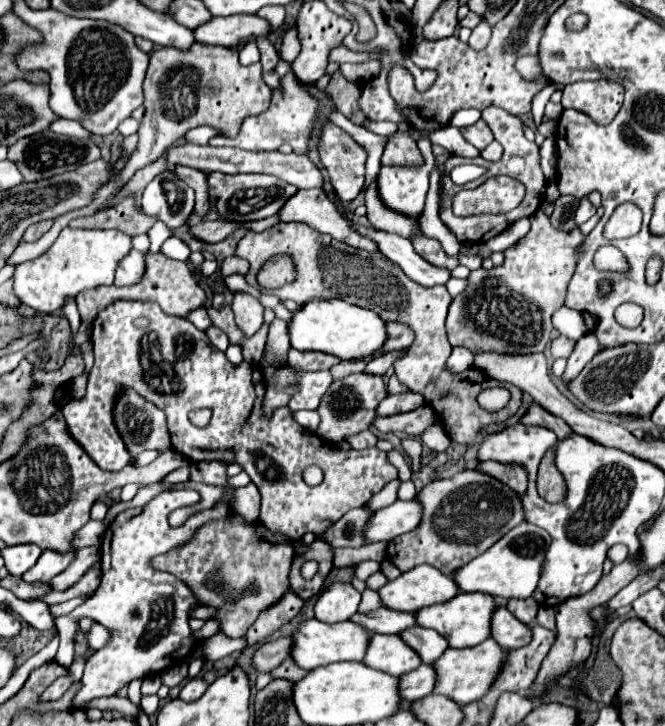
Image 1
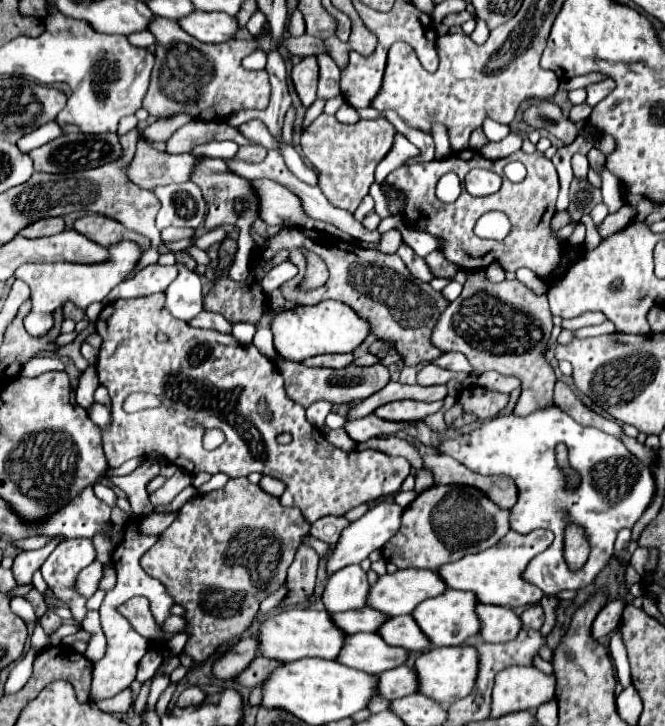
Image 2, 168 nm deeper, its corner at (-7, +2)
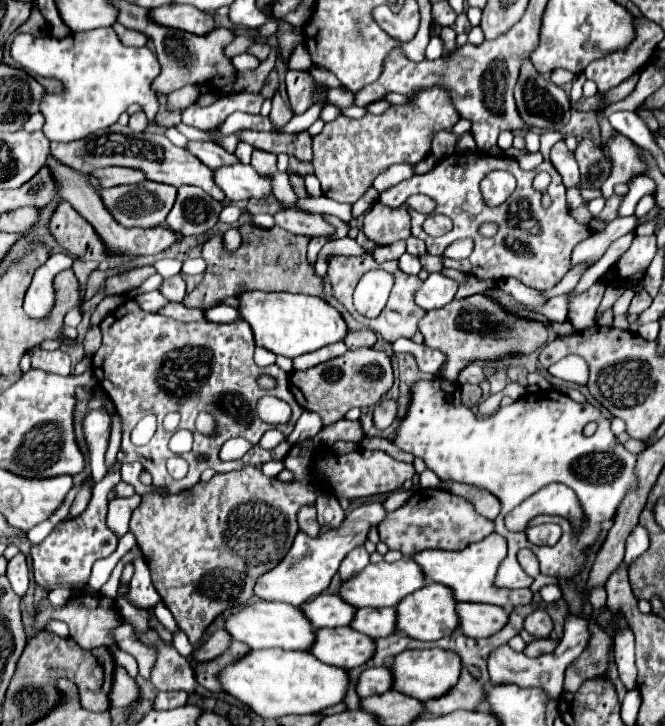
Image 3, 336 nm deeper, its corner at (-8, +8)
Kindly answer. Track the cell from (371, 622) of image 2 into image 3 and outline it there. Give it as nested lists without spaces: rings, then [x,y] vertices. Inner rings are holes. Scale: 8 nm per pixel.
[[[319,594],[317,598],[301,604],[299,608],[315,628],[347,626],[355,612],[355,608],[345,604],[337,594]]]

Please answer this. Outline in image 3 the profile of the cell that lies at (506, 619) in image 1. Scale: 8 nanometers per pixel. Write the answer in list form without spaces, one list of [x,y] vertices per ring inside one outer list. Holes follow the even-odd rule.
[[[459,602],[455,610],[459,616],[459,630],[471,638],[487,638],[507,624],[507,612],[493,604]]]

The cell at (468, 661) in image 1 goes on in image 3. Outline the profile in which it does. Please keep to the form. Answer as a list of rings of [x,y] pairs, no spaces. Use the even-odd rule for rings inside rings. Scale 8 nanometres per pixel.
[[[431,648],[431,650],[405,650],[393,658],[393,664],[389,666],[393,674],[393,690],[407,694],[419,702],[427,702],[431,698],[439,698],[451,690],[451,684],[459,680],[461,664],[459,656],[455,652],[447,652],[441,648]]]

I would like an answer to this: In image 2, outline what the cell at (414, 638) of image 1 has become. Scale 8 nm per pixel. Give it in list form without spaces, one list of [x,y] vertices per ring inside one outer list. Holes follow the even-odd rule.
[[[398,616],[390,618],[382,624],[382,630],[378,634],[392,646],[402,646],[414,652],[426,652],[432,648],[430,640],[422,630],[418,630],[418,624],[412,616]]]

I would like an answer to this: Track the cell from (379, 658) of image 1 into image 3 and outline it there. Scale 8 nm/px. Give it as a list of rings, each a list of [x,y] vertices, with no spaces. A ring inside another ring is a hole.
[[[349,626],[317,628],[315,640],[307,652],[325,664],[351,670],[363,666],[373,656],[375,644],[369,636],[363,636]]]

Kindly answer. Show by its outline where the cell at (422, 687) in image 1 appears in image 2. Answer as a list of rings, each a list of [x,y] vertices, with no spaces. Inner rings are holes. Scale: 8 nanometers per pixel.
[[[398,666],[394,670],[386,670],[380,674],[378,690],[380,690],[380,696],[384,696],[388,700],[418,694],[418,690],[420,690],[418,674],[414,668],[408,668],[408,666]]]

